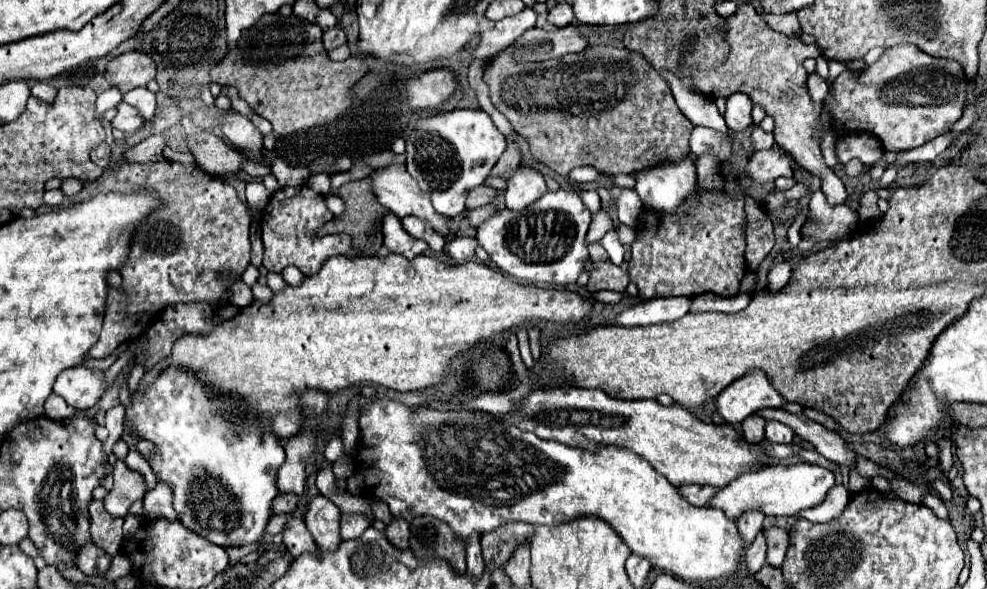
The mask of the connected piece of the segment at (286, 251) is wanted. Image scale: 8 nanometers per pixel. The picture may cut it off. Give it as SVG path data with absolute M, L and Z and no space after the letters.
M307 185L285 187L275 191L261 215L261 239L265 247L263 265L275 273L281 273L287 265L295 265L303 275L315 275L325 263L325 259L329 259L331 255L349 255L351 253L349 235L345 233L323 235L323 237L313 235L315 229L319 229L331 219L333 215L325 205L323 195L315 193Z

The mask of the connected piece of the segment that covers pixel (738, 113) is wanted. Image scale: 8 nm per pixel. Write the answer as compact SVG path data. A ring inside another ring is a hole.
M739 93L731 95L727 99L727 111L723 115L727 127L731 131L745 131L747 127L751 127L753 125L751 115L749 115L751 107L753 107L753 103L747 95L739 95Z

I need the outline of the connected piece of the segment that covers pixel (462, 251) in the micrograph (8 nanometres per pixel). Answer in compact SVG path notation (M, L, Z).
M455 237L447 245L447 253L455 263L467 263L467 261L475 259L477 247L479 247L479 243L473 237Z

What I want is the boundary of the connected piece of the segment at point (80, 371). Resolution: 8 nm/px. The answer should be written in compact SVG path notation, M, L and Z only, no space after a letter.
M83 363L59 373L53 391L75 409L91 409L105 391L105 371L89 369Z

